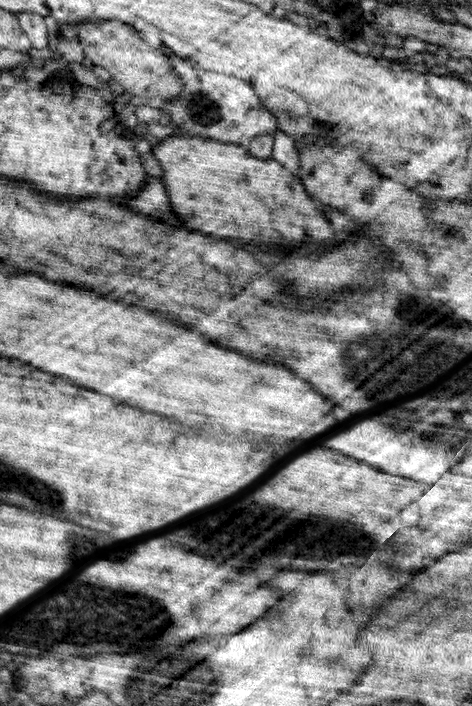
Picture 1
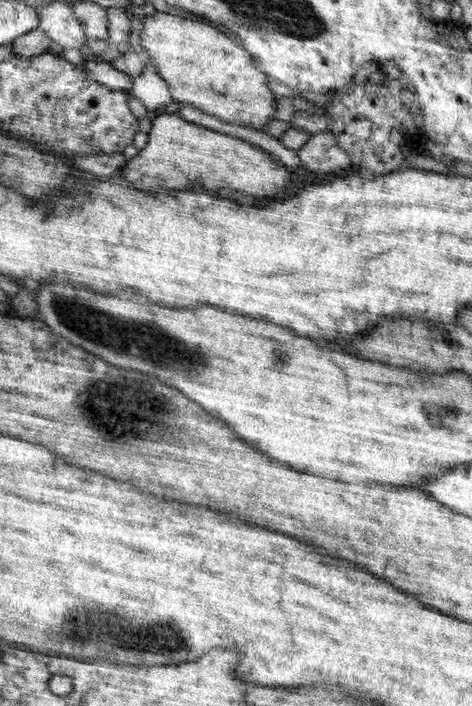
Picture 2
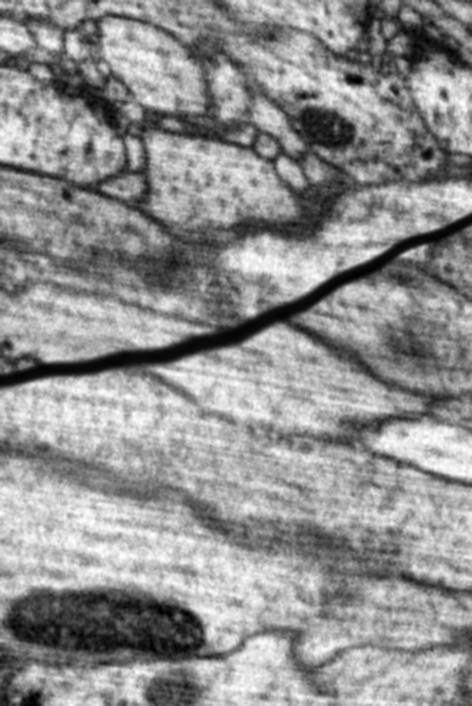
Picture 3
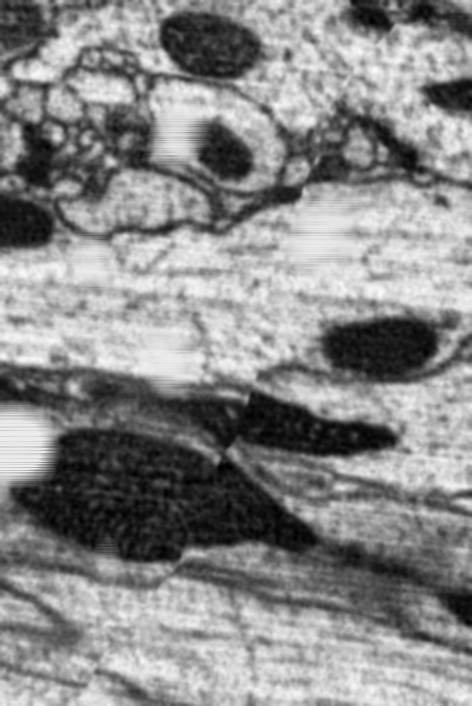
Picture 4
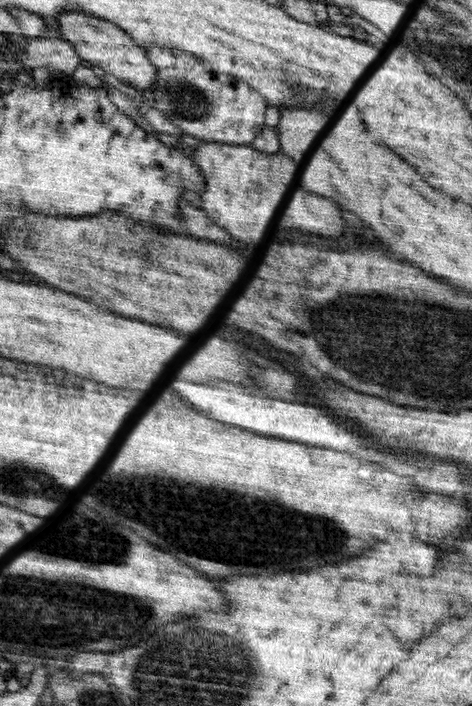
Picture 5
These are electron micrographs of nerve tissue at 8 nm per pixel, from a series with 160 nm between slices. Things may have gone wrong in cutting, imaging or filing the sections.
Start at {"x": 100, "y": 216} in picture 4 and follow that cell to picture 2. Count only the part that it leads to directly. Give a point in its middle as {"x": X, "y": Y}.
{"x": 180, "y": 155}

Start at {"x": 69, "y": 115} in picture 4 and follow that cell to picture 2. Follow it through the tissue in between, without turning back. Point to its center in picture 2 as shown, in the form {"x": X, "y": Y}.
{"x": 58, "y": 21}

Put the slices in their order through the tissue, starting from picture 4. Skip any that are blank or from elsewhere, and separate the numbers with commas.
4, 2, 3, 1, 5

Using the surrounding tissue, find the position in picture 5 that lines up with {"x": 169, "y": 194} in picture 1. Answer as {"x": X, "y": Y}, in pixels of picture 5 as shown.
{"x": 180, "y": 196}

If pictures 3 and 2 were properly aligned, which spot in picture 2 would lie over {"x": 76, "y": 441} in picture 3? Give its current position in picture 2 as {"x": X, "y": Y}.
{"x": 77, "y": 447}

